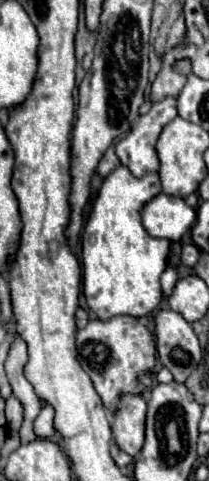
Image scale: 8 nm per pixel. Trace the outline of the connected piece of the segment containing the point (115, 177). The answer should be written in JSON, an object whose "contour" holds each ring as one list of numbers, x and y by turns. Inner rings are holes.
{"contour":[[119,165,101,185,83,231,83,293,91,313,109,321,117,315,145,317,161,301,159,277,167,267,169,239,151,237,141,225,141,207,157,195,161,181,157,173,133,177]]}

